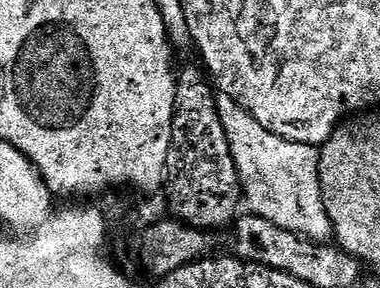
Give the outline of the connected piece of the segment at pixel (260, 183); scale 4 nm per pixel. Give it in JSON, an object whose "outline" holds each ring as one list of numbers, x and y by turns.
{"outline":[[219,95,217,102,230,153,238,167,238,179,242,181,244,200,250,203,249,211,307,240,329,241,332,229,318,177,319,149,313,144,297,144,264,130,264,126,232,98]]}

